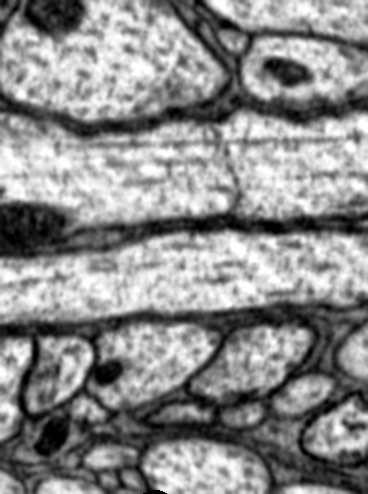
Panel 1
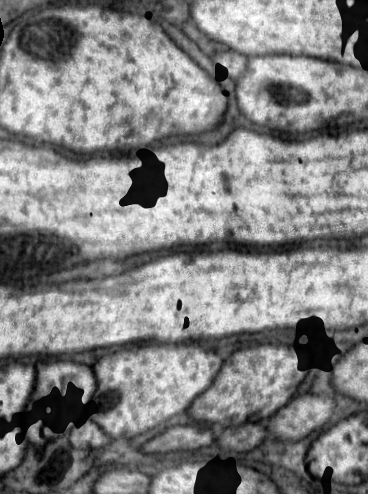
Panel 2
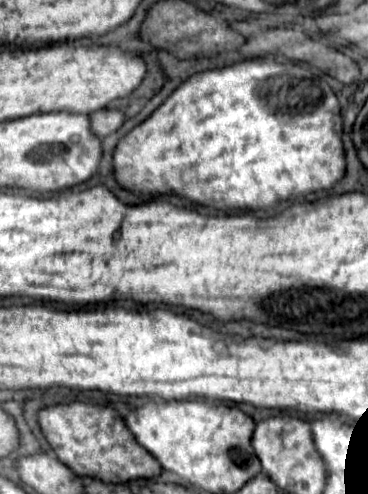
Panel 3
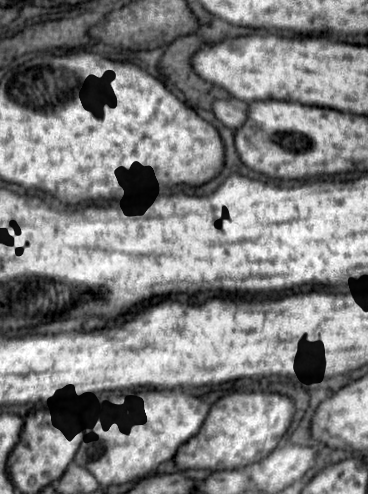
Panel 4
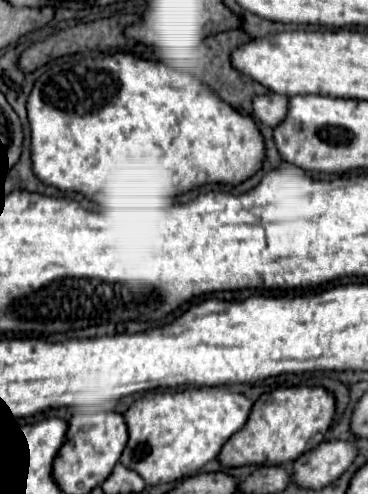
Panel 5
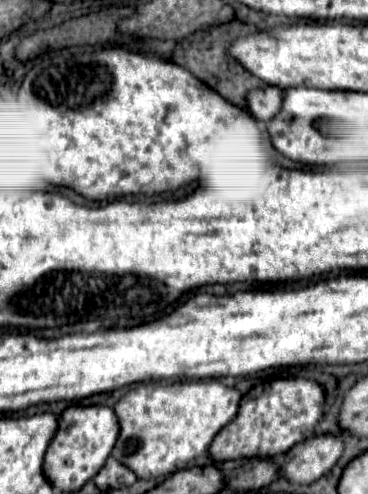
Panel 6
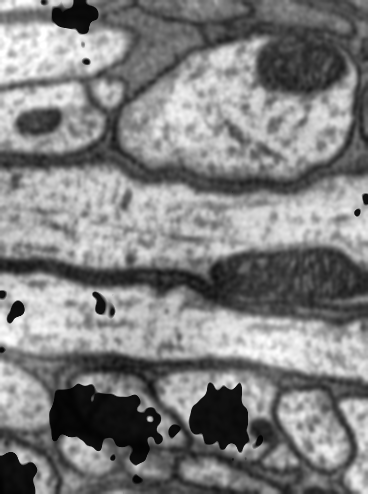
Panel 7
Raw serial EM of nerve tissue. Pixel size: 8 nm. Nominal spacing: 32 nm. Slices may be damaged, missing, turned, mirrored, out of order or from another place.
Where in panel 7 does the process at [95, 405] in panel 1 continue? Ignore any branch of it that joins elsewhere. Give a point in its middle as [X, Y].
[281, 458]

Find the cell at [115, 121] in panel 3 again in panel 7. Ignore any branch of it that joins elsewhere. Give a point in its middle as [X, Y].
[109, 94]

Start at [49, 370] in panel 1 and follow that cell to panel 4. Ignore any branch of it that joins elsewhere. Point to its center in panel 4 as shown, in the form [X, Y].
[49, 440]

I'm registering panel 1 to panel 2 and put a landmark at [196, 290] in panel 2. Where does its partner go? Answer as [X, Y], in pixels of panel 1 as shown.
[196, 267]

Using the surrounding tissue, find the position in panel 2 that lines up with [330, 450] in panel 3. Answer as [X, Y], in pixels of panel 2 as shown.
[14, 395]

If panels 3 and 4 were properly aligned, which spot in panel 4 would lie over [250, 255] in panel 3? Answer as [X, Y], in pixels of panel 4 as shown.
[84, 246]

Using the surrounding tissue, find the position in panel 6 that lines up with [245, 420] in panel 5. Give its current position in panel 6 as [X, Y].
[238, 412]

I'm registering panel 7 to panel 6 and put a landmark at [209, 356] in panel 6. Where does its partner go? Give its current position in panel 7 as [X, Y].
[179, 342]

